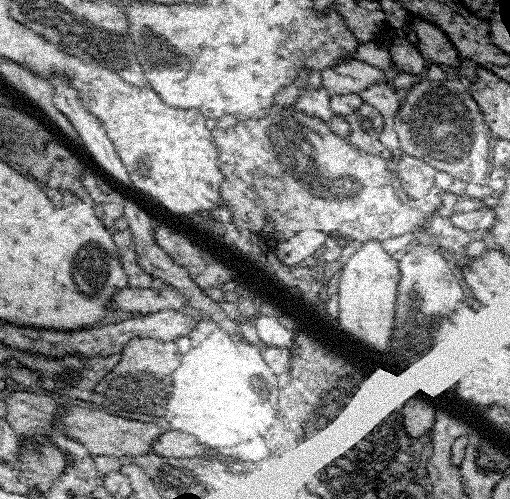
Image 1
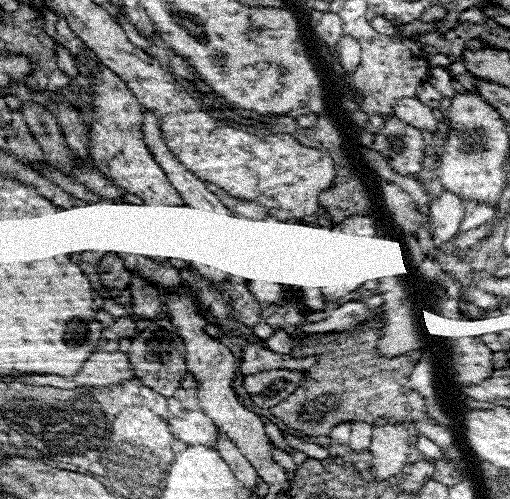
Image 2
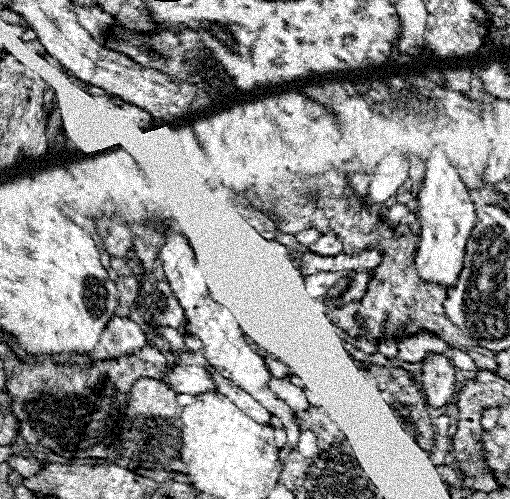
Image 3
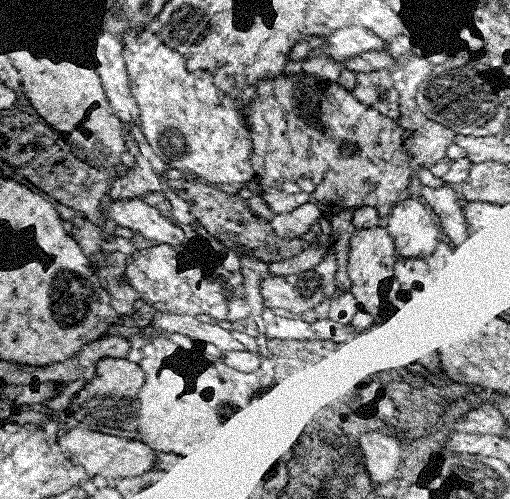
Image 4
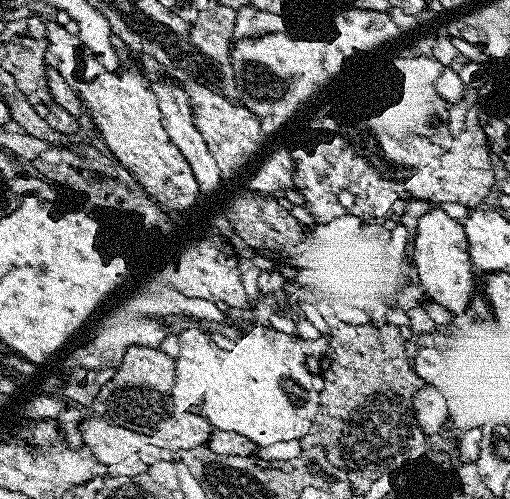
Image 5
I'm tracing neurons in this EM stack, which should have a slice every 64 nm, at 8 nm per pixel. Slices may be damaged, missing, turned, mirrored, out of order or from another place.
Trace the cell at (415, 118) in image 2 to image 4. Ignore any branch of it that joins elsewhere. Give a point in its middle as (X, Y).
(349, 41)

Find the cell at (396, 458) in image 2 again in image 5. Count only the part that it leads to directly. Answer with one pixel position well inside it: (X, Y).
(431, 408)

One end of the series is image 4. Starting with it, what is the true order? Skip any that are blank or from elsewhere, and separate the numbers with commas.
4, 5, 1, 3, 2

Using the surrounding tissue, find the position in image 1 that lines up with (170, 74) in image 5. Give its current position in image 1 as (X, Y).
(64, 53)

